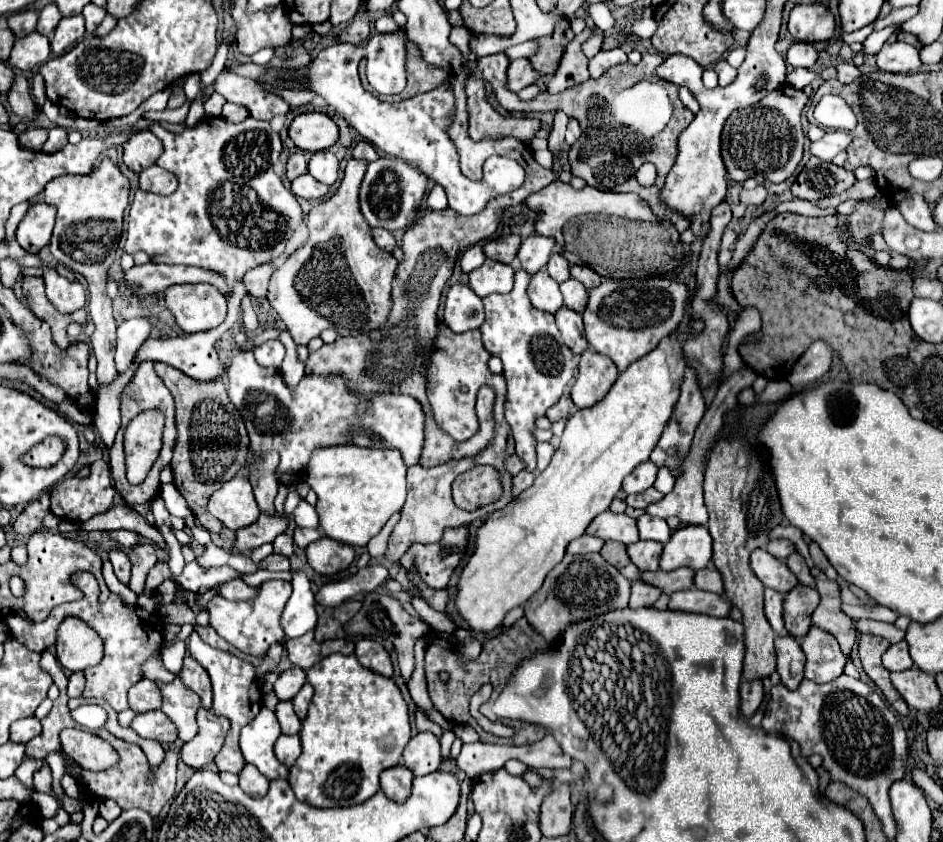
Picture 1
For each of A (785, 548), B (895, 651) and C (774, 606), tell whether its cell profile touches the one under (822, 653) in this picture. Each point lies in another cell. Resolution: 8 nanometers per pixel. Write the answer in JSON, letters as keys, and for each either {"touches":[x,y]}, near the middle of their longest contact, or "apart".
{"A":"apart","B":"apart","C":"apart"}

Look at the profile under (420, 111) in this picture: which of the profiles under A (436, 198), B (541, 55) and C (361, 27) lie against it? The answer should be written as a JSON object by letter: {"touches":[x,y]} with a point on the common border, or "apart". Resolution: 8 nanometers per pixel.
{"A":{"touches":[445,193]},"B":"apart","C":{"touches":[347,42]}}

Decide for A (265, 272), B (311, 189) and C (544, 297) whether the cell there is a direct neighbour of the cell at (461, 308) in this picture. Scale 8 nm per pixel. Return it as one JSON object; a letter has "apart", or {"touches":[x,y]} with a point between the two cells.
{"A":"apart","B":"apart","C":"apart"}

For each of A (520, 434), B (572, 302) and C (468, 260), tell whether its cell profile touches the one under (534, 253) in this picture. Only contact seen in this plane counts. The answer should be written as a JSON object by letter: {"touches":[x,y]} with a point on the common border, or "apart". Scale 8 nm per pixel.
{"A":{"touches":[525,270]},"B":"apart","C":"apart"}

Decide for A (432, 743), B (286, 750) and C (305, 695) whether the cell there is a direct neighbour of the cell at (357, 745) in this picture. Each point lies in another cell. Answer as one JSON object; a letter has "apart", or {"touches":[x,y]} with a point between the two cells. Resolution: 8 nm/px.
{"A":{"touches":[403,749]},"B":{"touches":[300,750]},"C":{"touches":[310,700]}}

